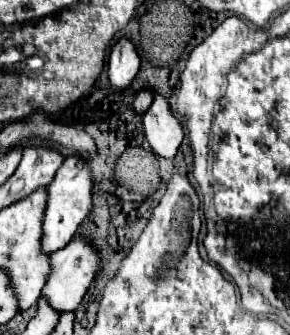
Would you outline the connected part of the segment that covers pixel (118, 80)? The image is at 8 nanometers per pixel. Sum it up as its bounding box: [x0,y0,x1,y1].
[108,39,140,91]

